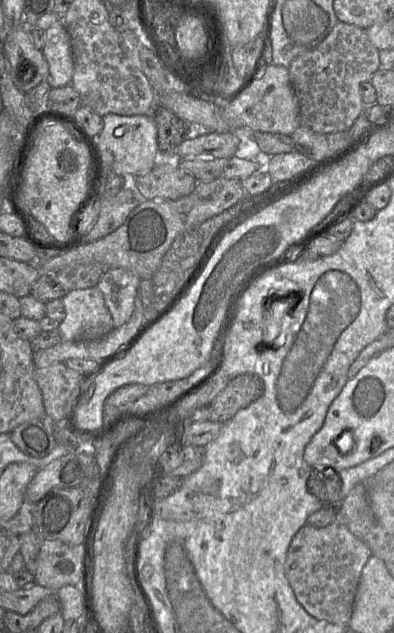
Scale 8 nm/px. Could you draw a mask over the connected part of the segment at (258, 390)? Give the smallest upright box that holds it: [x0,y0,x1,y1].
[190,374,262,423]

